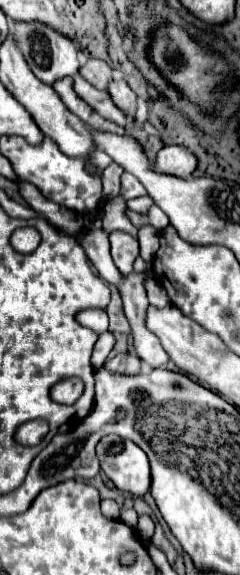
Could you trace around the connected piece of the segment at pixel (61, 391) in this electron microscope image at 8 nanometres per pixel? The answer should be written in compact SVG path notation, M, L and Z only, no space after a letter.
M64 378L50 390L52 400L58 404L72 406L84 392L84 382L80 378Z

